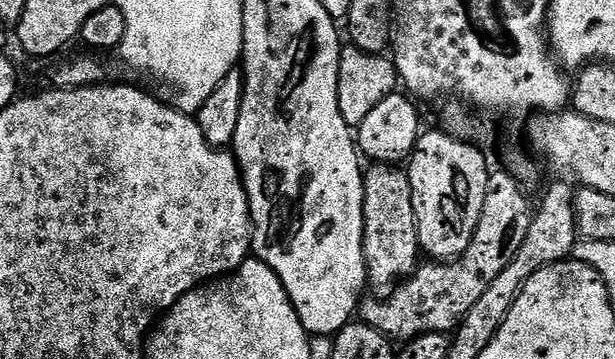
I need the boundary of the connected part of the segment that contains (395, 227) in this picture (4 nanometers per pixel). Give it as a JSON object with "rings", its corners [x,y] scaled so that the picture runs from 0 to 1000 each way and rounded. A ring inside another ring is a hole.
{"rings":[[[644,460],[600,462],[592,482],[592,733],[598,741],[600,791],[618,816],[642,802],[676,752],[685,710],[662,485]]]}

